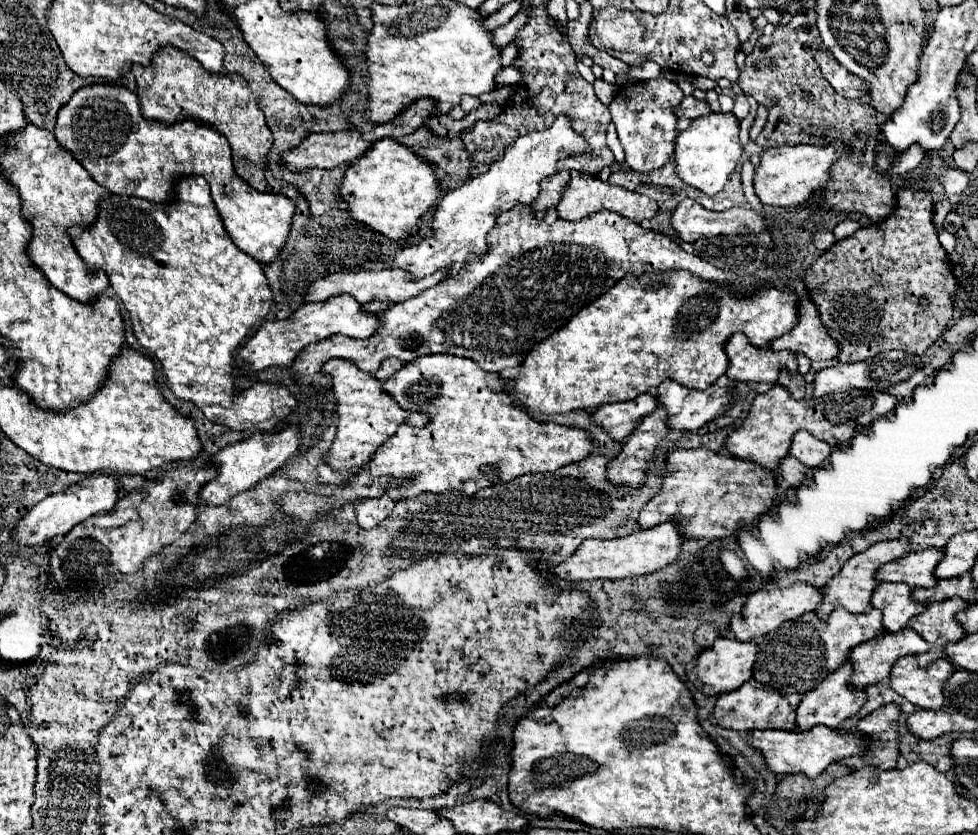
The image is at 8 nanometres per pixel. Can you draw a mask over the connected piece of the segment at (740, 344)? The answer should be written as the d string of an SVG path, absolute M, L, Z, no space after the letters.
M733 334L725 342L725 354L729 358L727 378L733 382L773 384L777 380L779 370L783 368L787 368L791 374L797 372L797 360L793 352L773 352L771 348L751 346L741 334Z

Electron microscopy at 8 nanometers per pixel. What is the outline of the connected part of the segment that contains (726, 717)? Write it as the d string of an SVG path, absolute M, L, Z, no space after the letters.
M757 680L745 682L741 688L733 692L725 692L717 696L713 716L721 728L731 728L737 732L751 732L751 730L797 730L795 728L795 706L789 704L787 696L775 690L767 690Z

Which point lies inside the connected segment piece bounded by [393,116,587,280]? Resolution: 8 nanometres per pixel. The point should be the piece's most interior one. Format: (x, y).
(463, 217)

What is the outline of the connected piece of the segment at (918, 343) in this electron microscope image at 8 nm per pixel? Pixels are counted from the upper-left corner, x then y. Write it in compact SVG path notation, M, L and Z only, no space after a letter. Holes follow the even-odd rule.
M903 182L897 190L897 206L891 216L879 224L859 228L849 238L837 240L811 264L803 282L829 336L833 336L833 340L839 344L837 360L849 364L873 358L887 350L903 350L907 354L923 356L925 350L943 336L951 322L953 304L949 296L955 290L951 268L949 254L937 240L931 192ZM921 298L927 298L929 302L925 308L919 306Z

